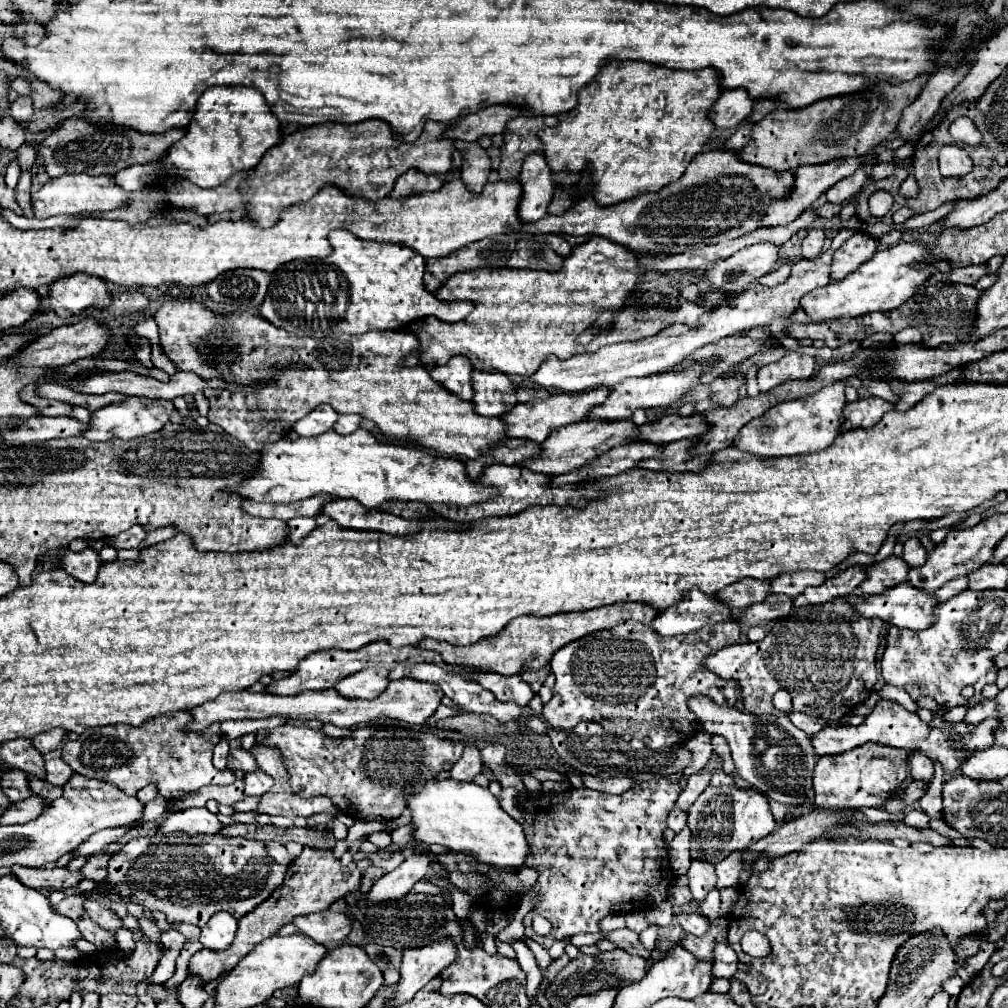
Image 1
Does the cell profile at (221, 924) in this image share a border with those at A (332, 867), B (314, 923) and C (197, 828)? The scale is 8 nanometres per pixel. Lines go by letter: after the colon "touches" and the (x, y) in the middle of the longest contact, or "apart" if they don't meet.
A: touches (229, 945)
B: apart
C: apart

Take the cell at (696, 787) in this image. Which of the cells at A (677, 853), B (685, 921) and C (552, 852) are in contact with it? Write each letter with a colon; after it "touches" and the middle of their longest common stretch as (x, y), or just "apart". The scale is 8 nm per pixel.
A: apart
B: apart
C: touches (678, 796)

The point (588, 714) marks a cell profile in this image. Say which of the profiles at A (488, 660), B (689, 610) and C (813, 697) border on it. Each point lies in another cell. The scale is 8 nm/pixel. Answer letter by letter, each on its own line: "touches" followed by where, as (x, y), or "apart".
A: touches (597, 631)
B: touches (687, 633)
C: touches (717, 674)

